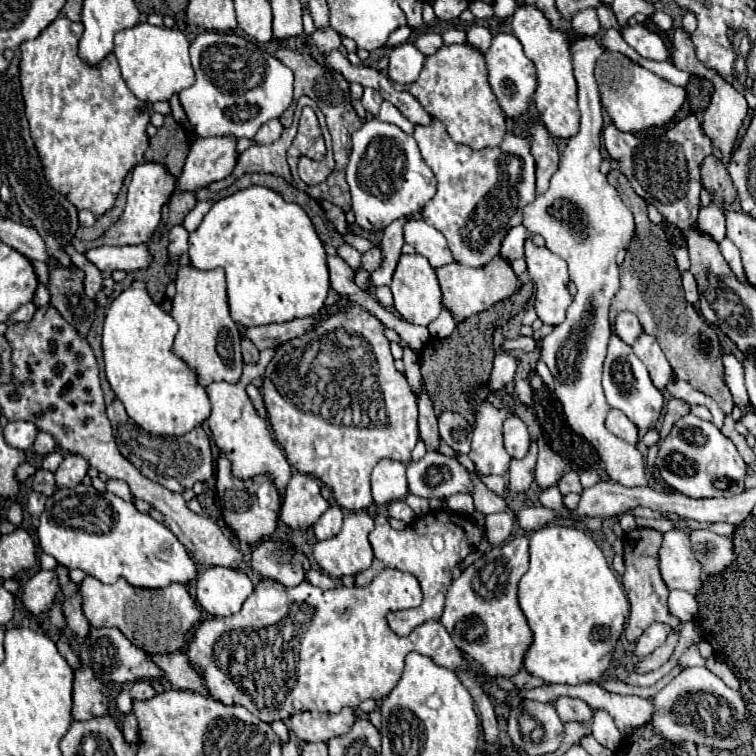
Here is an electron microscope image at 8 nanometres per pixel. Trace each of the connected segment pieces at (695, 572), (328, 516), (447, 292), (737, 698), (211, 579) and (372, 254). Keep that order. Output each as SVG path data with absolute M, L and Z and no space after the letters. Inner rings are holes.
M678 528L666 532L658 558L666 586L686 590L692 596L702 592L702 566L698 566L698 560L694 558L690 536L686 532Z
M334 504L314 524L314 534L318 540L328 540L328 538L336 536L340 532L340 528L342 528L342 508Z
M500 256L494 258L494 262L490 262L490 266L480 266L478 270L474 270L470 266L462 266L460 262L450 262L446 266L440 266L436 270L436 276L438 276L440 288L442 288L442 304L452 312L452 316L458 322L494 306L496 302L500 302L504 298L510 298L518 286L512 266Z
M684 668L652 698L652 702L656 706L652 724L656 732L670 742L682 744L684 740L692 740L694 744L708 744L714 750L732 750L750 742L750 728L746 724L742 696L728 688L708 668Z
M212 566L198 576L196 596L200 606L218 618L226 618L236 614L244 600L252 594L254 586L250 578L232 568Z
M372 248L362 254L362 268L368 272L374 272L380 266L380 262L382 262L382 256L380 256L378 248Z

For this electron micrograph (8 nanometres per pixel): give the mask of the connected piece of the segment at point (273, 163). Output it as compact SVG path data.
M302 96L300 100L297 100L292 125L284 130L284 134L276 142L272 142L272 144L256 144L256 146L250 146L248 150L244 150L240 154L240 158L238 158L238 164L236 164L234 172L228 178L220 180L220 182L212 182L208 188L214 190L214 192L222 190L222 188L230 186L236 178L240 178L242 174L248 174L248 172L270 172L270 174L284 176L290 182L292 176L290 176L290 168L288 168L288 162L286 162L286 150L290 148L290 144L292 144L292 140L297 134L299 118L305 106L314 108L314 112L320 118L320 124L324 126L324 114L320 112L318 104L312 98Z

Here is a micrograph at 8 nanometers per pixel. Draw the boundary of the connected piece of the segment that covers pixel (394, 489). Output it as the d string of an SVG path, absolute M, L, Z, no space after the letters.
M380 460L372 470L372 496L376 504L388 504L408 494L406 464L398 460Z

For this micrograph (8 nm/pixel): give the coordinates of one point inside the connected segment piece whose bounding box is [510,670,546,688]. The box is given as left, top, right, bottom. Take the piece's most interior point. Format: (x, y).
(521, 679)

